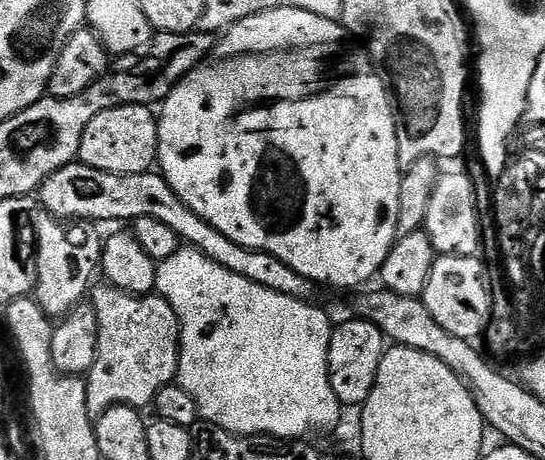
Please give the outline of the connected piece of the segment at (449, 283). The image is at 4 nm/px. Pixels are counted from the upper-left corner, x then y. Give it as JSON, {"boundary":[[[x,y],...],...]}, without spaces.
{"boundary":[[[438,254],[432,264],[432,272],[428,272],[428,284],[420,297],[428,312],[432,312],[432,320],[436,320],[444,332],[452,332],[452,336],[478,340],[485,335],[486,327],[490,325],[492,295],[488,271],[481,257]]]}

